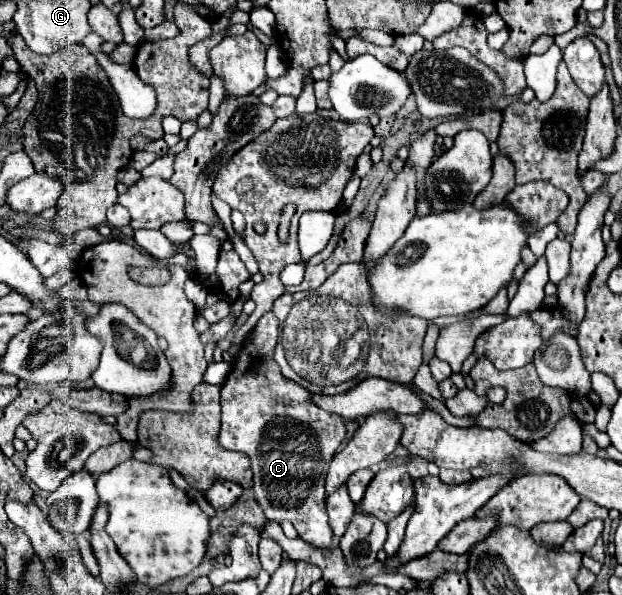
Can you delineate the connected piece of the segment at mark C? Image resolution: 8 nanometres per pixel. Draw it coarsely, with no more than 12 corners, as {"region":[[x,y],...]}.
{"region":[[264,314],[222,386],[272,522],[332,546],[326,470],[346,430],[274,362]]}

